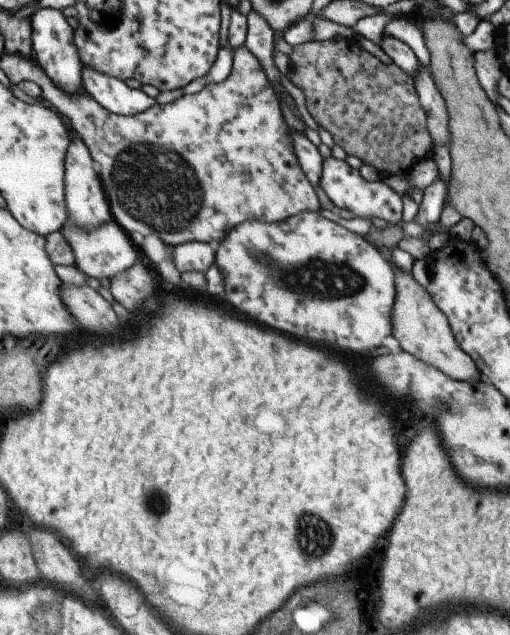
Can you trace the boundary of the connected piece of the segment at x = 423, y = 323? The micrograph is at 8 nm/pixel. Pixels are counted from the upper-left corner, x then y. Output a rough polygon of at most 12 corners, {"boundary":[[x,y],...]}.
{"boundary":[[396,271],[393,336],[404,351],[466,382],[481,370],[412,272]]}

